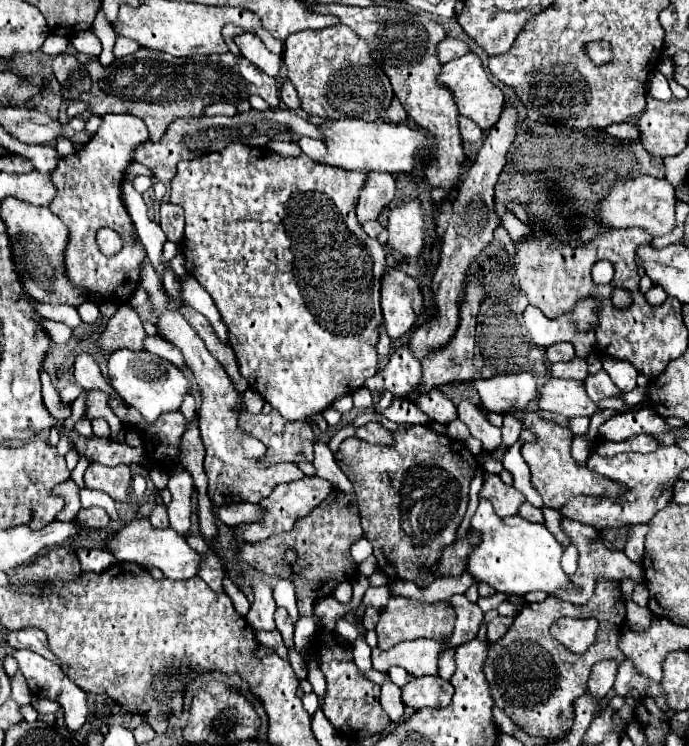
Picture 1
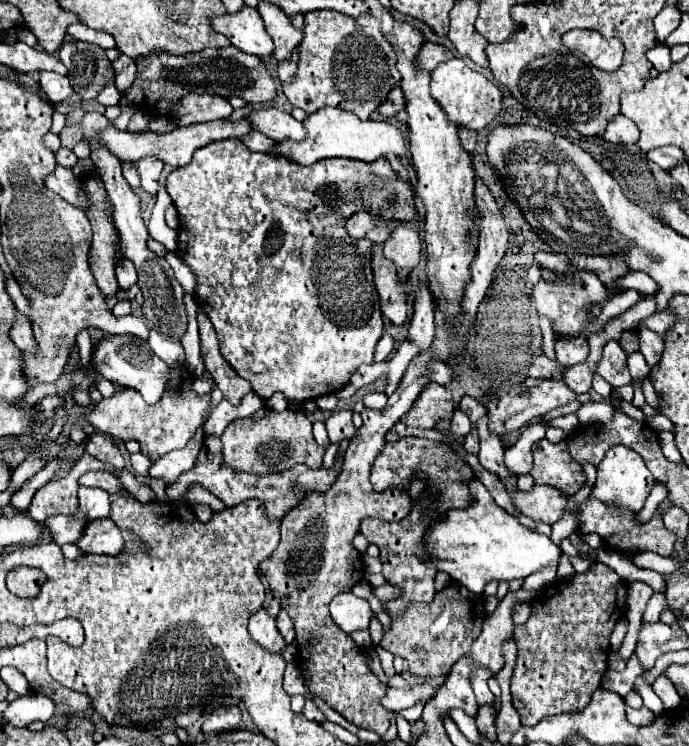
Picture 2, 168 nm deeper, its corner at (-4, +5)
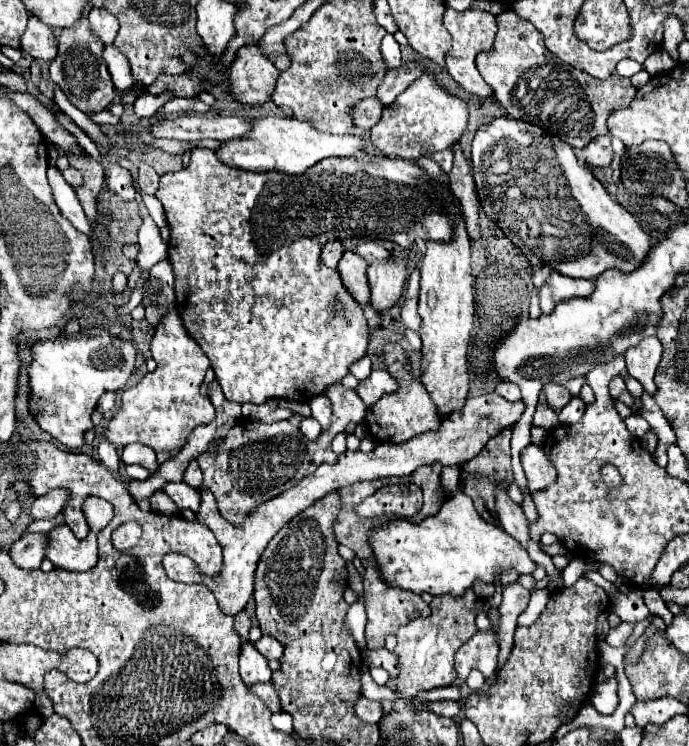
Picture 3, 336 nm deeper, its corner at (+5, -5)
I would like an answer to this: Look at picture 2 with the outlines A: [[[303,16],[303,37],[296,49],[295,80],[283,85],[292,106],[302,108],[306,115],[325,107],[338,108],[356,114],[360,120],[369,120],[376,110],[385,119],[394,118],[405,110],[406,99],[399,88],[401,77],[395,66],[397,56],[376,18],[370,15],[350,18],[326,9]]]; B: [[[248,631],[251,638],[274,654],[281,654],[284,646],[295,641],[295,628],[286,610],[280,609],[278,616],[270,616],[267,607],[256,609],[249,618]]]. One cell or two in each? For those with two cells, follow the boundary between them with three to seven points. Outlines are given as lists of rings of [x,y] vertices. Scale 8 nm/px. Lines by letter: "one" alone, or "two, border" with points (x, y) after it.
A: two, border (398, 85), (388, 93), (377, 110)
B: two, border (276, 618), (277, 630), (286, 644)

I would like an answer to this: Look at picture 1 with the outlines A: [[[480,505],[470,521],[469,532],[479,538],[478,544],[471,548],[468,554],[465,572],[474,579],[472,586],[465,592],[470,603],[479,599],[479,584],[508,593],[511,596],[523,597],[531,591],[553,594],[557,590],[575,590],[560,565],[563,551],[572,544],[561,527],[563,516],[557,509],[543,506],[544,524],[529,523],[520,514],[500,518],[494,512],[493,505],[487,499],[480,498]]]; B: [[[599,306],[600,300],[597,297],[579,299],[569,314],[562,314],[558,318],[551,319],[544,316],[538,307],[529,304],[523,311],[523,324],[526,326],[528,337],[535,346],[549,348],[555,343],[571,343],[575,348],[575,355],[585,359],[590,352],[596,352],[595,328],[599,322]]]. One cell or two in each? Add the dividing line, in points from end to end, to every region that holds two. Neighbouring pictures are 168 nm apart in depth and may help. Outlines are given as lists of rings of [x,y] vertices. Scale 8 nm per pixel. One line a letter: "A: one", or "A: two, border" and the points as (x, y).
A: two, border (544, 524), (553, 537), (564, 549)
B: one

